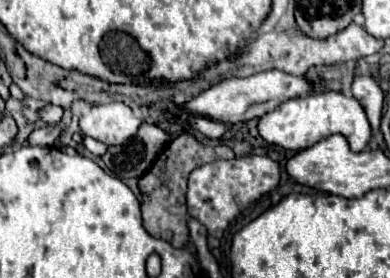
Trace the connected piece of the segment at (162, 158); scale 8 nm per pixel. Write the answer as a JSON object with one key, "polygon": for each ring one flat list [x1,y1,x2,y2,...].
{"polygon":[[182,133,176,139,170,141,170,145,158,155,154,165,150,167,148,173,140,177,140,193,142,193,142,219,144,219,144,229,158,239,168,241,174,247,184,247,188,243,188,211,186,211,186,183,188,175,192,169,206,161,214,159,232,159,234,151,226,145,210,147,202,145,196,141,190,133]]}

